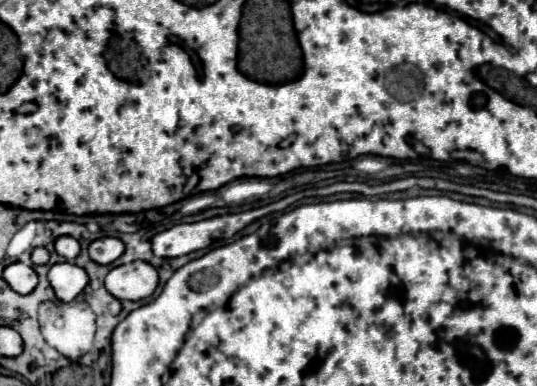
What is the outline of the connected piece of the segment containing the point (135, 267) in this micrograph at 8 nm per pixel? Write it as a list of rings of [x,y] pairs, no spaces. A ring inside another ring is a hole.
[[[132,261],[114,267],[106,275],[106,289],[120,301],[140,301],[150,297],[158,287],[158,271],[146,261]]]

